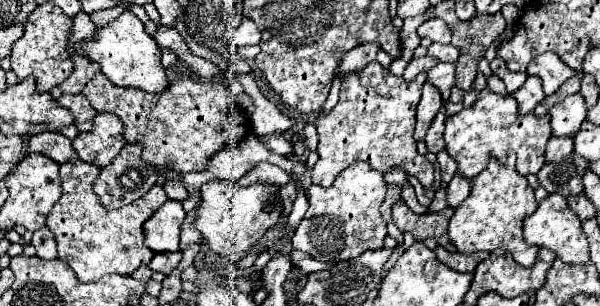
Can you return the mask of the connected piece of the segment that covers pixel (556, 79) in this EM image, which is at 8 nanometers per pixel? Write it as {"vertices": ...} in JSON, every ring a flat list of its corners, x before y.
{"vertices":[[543,53,539,57,535,57,529,65,527,65,527,73,529,75,537,75,543,81,543,89,547,95,555,93,569,77,575,75,573,69,569,69,557,53]]}

